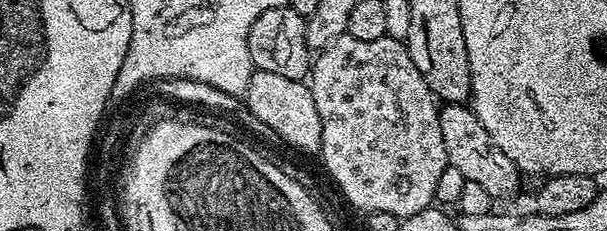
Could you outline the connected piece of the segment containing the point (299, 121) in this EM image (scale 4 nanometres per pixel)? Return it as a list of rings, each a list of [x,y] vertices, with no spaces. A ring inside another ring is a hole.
[[[253,69],[246,95],[248,110],[264,126],[269,126],[282,141],[304,154],[319,155],[322,144],[322,120],[314,108],[311,85],[304,80],[290,80],[274,72]]]

